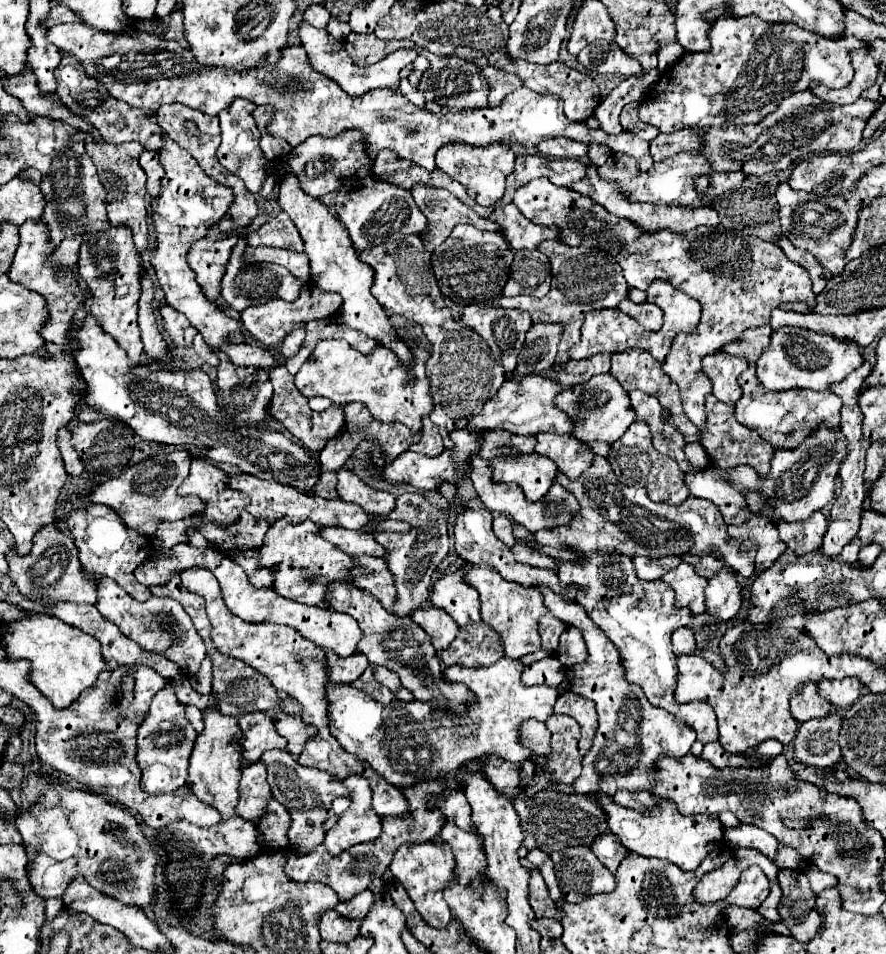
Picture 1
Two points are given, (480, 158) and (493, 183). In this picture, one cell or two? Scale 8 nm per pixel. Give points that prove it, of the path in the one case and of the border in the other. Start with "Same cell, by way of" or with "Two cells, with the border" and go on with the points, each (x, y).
Same cell, by way of (488, 170)

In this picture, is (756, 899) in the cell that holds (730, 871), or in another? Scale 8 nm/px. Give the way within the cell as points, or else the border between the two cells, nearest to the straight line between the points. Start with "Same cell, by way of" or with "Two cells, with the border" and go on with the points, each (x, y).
Two cells, with the border (722, 900), (730, 894), (731, 888), (736, 886), (741, 874), (748, 867), (758, 866), (769, 879)

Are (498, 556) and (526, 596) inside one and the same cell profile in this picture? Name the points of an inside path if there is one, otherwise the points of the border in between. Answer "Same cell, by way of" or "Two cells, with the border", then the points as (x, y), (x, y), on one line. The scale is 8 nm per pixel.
Two cells, with the border (473, 565), (492, 567), (506, 581), (519, 583), (524, 587), (539, 588)

